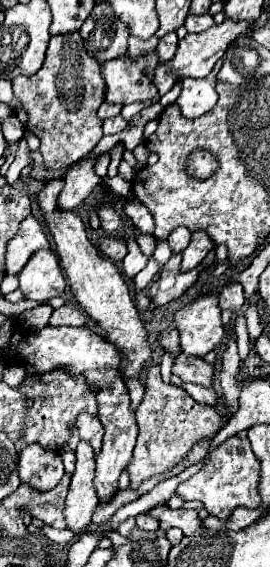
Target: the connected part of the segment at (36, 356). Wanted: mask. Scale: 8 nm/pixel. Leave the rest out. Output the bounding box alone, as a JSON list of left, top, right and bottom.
[19,327,137,501]

